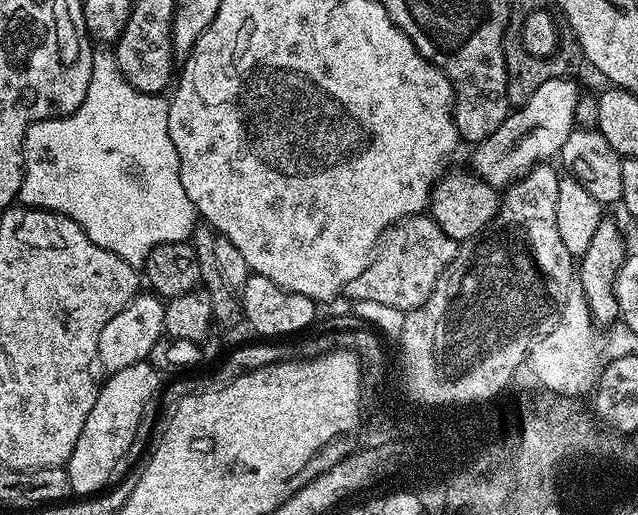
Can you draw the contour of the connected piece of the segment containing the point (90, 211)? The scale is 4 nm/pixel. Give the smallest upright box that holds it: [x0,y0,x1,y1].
[19,56,194,267]

